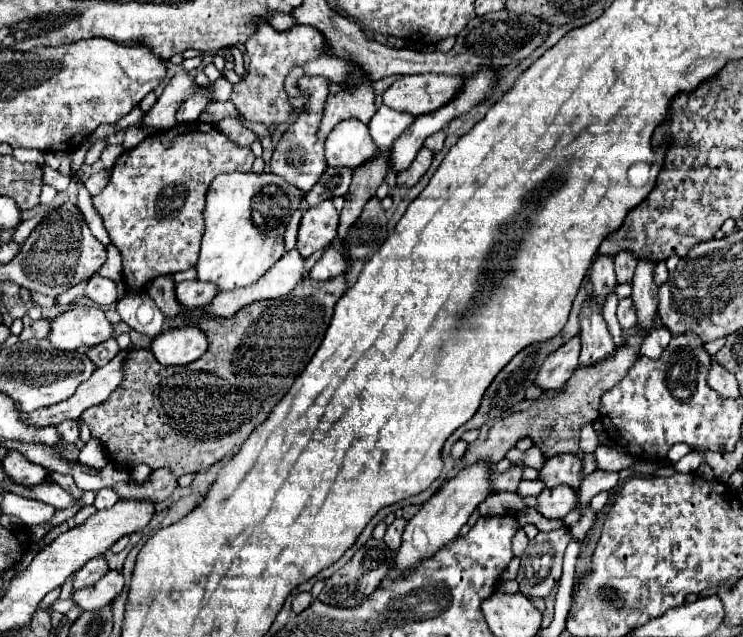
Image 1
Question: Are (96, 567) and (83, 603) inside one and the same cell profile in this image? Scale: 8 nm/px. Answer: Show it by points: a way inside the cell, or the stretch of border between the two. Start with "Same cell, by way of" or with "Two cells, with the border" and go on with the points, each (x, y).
Two cells, with the border (74, 590), (93, 585), (111, 569)

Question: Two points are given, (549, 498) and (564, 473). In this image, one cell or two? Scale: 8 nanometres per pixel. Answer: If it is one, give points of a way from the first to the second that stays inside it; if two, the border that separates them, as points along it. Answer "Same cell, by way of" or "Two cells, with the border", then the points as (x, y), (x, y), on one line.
Two cells, with the border (547, 488), (555, 489), (560, 485), (571, 487), (575, 491), (575, 494), (577, 495), (577, 503), (575, 504), (575, 509)

